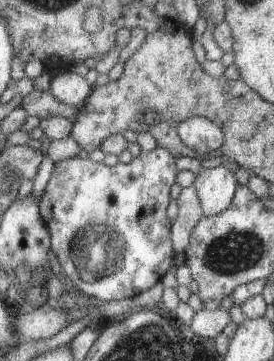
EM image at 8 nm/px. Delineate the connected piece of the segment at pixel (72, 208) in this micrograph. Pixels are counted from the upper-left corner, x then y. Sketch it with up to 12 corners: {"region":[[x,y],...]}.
{"region":[[176,158],[56,162],[39,203],[74,286],[136,297],[175,265]]}

